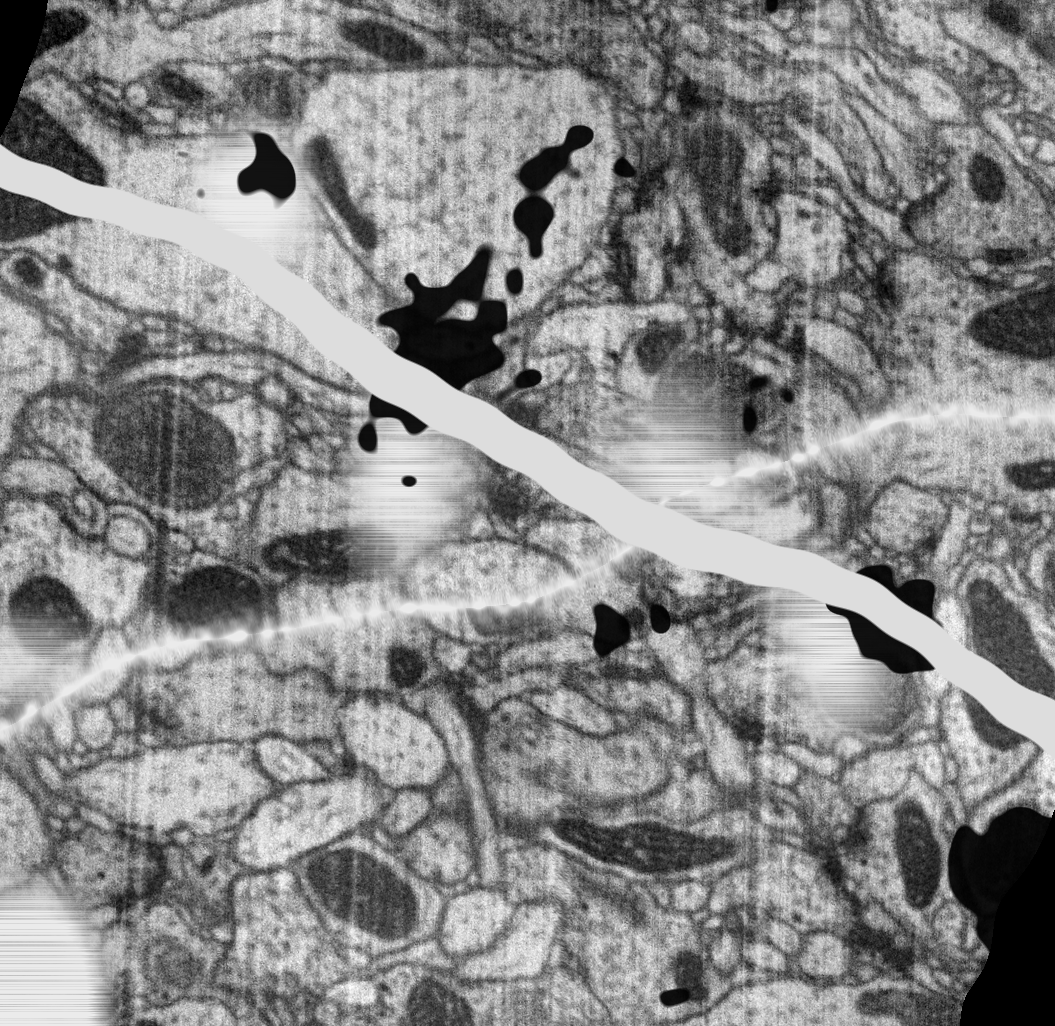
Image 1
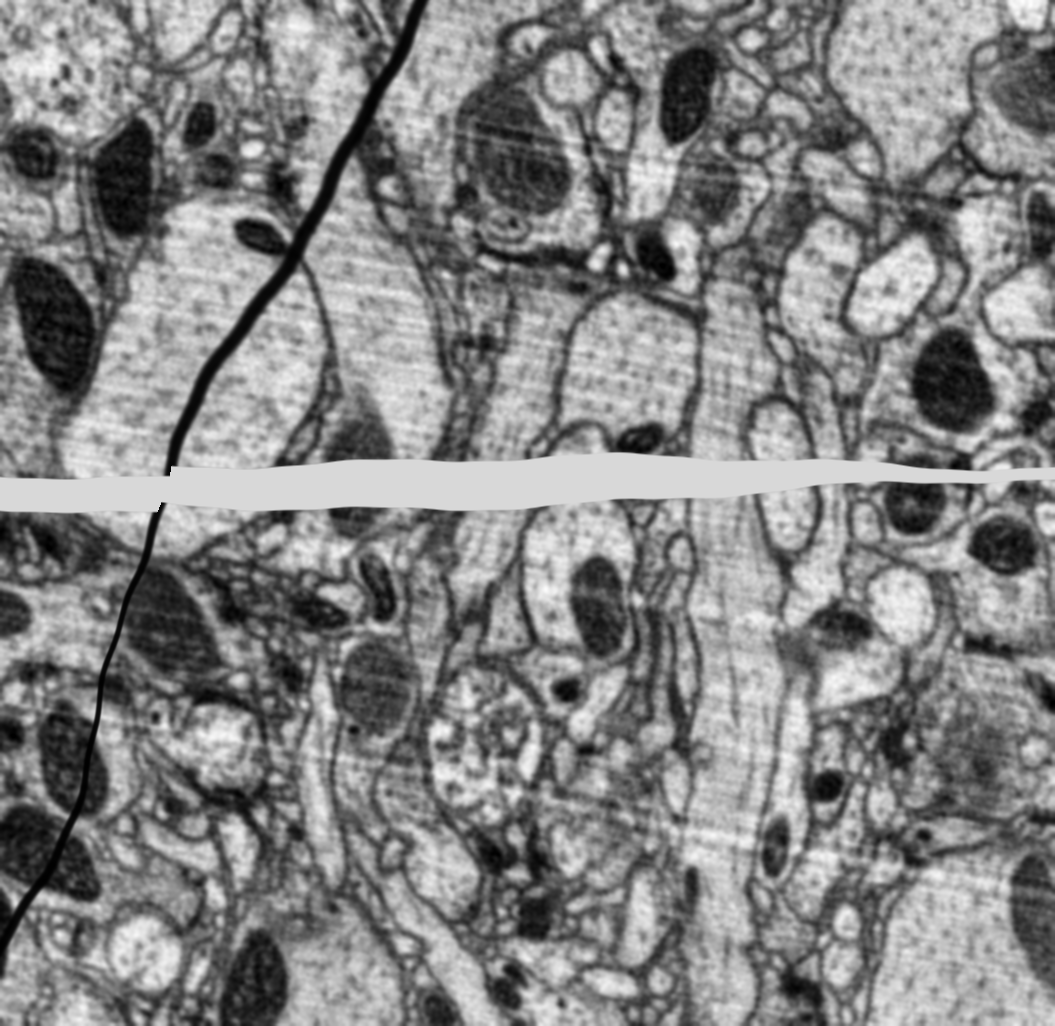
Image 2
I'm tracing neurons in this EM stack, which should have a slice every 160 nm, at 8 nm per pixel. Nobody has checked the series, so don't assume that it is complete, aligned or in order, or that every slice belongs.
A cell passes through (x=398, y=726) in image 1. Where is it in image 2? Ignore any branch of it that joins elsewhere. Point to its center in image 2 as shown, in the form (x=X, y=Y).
(x=780, y=443)

